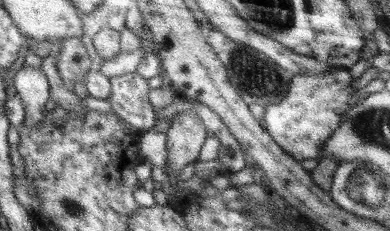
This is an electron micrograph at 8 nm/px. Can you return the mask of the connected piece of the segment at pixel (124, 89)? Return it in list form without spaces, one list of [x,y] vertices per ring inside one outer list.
[[[137,71],[109,78],[111,93],[107,98],[115,114],[139,130],[148,130],[156,124],[154,108],[149,101],[148,79]]]

